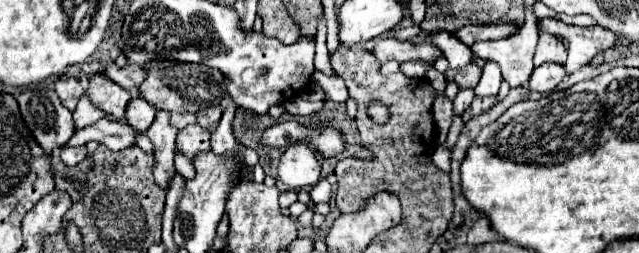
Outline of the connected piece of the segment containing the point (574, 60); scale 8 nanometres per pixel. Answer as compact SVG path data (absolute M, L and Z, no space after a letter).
M552 18L540 20L538 29L560 36L568 42L568 52L570 52L568 66L566 66L568 74L574 74L576 70L580 70L580 66L588 64L598 52L614 48L620 42L620 38L614 32L602 26L580 28L580 26L570 26Z

